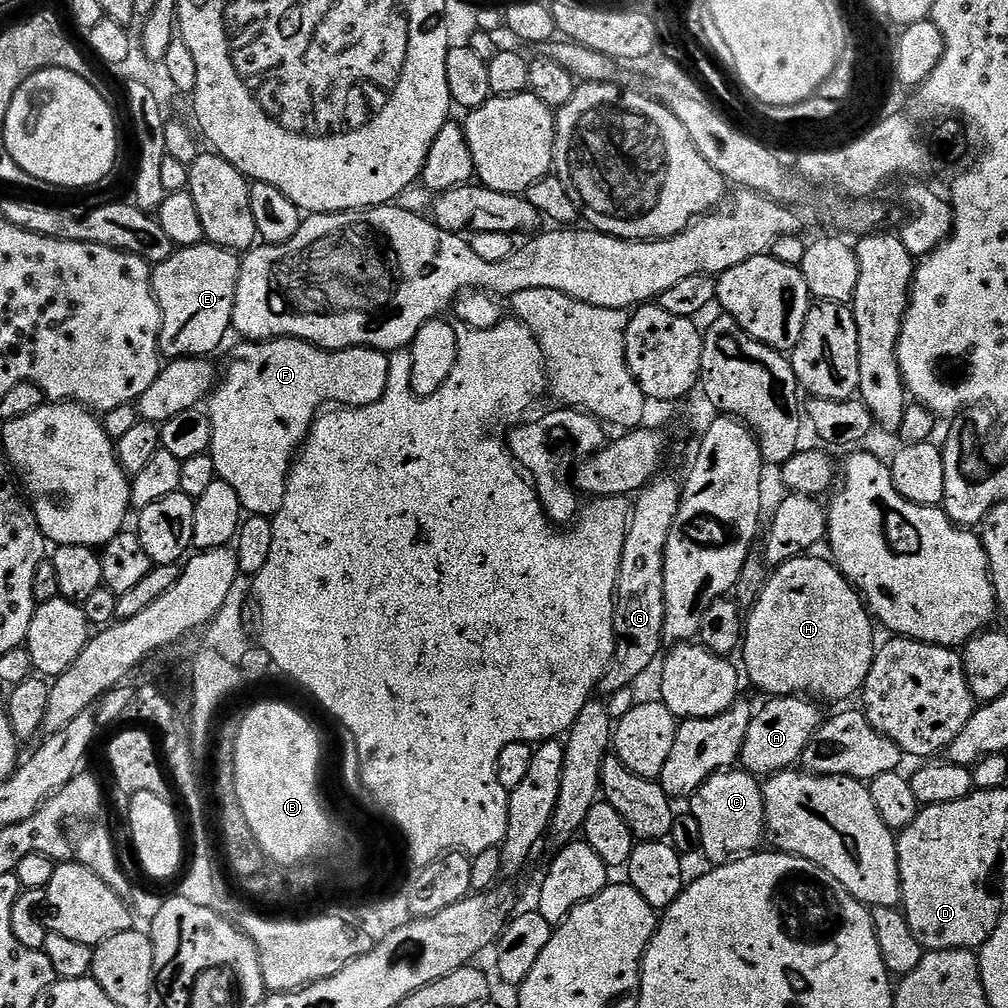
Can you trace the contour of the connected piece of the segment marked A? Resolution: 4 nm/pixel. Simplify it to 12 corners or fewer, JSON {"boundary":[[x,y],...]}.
{"boundary":[[778,696],[752,717],[739,763],[757,778],[803,757],[822,715]]}

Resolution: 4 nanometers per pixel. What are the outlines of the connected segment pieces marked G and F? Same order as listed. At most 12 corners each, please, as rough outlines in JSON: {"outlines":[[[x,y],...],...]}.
{"outlines":[[[681,487],[634,502],[615,606],[615,654],[596,687],[629,688],[661,655],[664,554]],[[240,342],[208,452],[245,513],[283,509],[327,400],[386,390],[377,348]]]}

